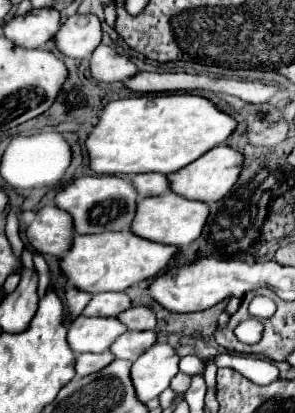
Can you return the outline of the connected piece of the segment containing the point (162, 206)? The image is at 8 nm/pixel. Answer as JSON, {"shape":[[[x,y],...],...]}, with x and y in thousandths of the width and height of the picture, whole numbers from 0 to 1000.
{"shape":[[[566,465],[553,475],[471,484],[464,508],[458,508],[458,528],[451,528],[437,552],[451,567],[471,567],[471,576],[620,600],[620,596],[634,596],[675,576],[675,567],[695,547],[695,533],[702,533],[702,508],[708,508],[708,499],[695,489],[634,484],[607,470]]]}

